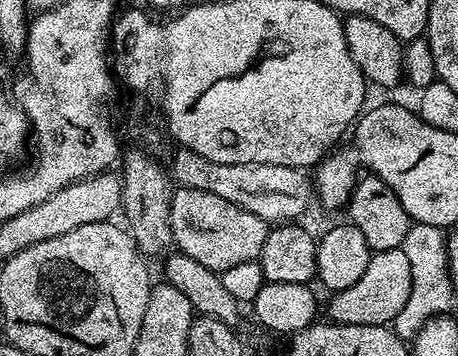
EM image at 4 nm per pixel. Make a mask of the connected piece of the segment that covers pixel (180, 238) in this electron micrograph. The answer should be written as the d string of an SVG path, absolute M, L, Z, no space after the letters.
M176 186L172 190L171 237L174 246L193 261L201 261L205 269L221 272L244 261L258 259L268 230L268 220L225 201L225 197L213 197L213 193L192 187Z

